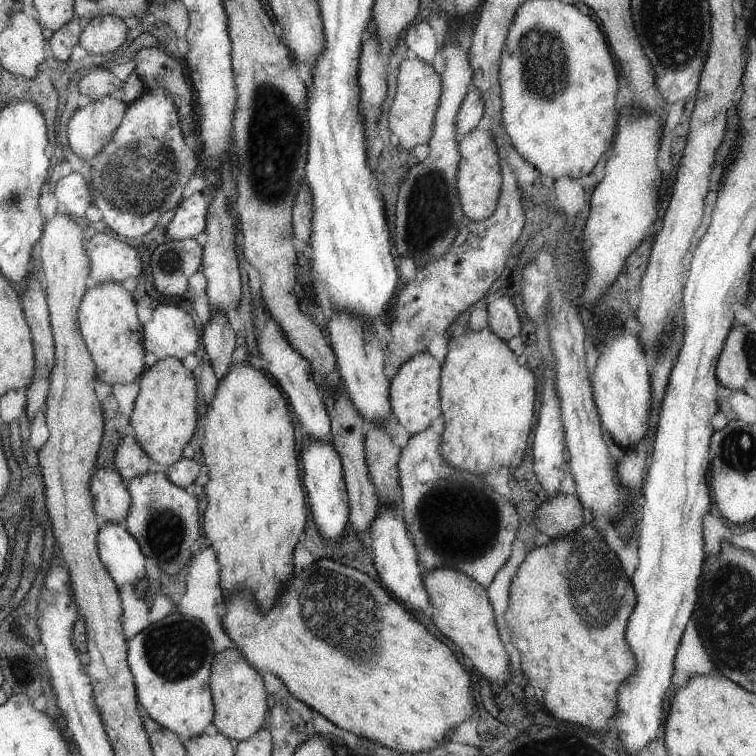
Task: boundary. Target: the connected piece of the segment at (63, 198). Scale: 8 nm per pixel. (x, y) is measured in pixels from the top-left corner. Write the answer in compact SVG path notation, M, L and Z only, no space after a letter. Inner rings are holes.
M79 172L70 173L60 179L53 193L60 210L68 216L85 217L86 210L93 205L94 196Z

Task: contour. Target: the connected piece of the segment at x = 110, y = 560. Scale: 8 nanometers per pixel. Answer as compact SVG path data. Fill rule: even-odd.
M100 520L100 534L98 535L98 549L100 550L101 560L105 563L105 567L112 574L113 579L117 583L117 587L130 584L136 586L140 580L144 578L144 564L146 564L145 553L140 552L139 541L129 531L118 522L110 522L110 520Z

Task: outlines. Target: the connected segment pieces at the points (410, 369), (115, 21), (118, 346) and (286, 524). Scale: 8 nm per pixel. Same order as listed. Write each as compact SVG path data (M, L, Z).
M421 351L402 364L392 380L389 401L393 404L396 420L410 432L411 436L430 428L430 424L440 416L440 364L431 354Z
M106 15L102 17L93 18L86 28L82 30L82 34L79 36L78 45L87 53L91 55L103 55L109 58L111 54L126 42L126 36L128 36L128 28L124 24L122 17L114 15Z
M98 283L82 299L77 312L81 335L97 362L98 378L110 386L128 384L144 372L142 324L136 316L136 304L123 283Z
M214 314L208 326L204 326L202 330L201 342L204 344L206 354L208 354L208 360L210 360L210 366L214 369L216 378L218 379L218 390L214 394L214 398L205 404L208 406L204 409L203 413L203 428L201 430L200 441L197 443L200 445L200 452L202 452L202 458L204 458L204 464L208 467L208 474L210 474L210 482L204 485L206 488L206 498L208 498L208 508L206 508L206 538L210 542L210 546L214 548L216 556L218 556L218 562L220 562L220 588L224 590L224 594L228 592L236 592L238 588L246 588L252 592L254 596L254 602L262 608L270 608L278 596L278 590L280 586L286 582L286 578L290 576L292 572L292 550L298 542L298 536L302 534L304 530L304 524L308 522L308 506L306 506L306 495L304 494L304 488L302 488L302 481L300 480L300 468L298 468L298 454L296 454L296 430L292 426L292 416L290 416L290 408L288 408L288 402L286 398L282 396L282 392L278 388L274 388L274 382L262 372L262 370L256 370L254 366L250 366L251 359L245 362L233 363L232 355L236 350L235 332L232 329L232 325L228 321L228 318L224 314Z

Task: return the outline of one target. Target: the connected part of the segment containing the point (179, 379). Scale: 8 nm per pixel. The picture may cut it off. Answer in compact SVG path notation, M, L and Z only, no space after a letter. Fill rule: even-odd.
M166 357L157 360L144 372L140 380L140 390L129 419L138 444L158 464L167 467L165 474L180 488L193 484L200 474L201 467L194 459L183 456L183 450L192 440L198 424L198 412L196 412L198 382L194 377L193 373L184 370L182 362L177 358Z

